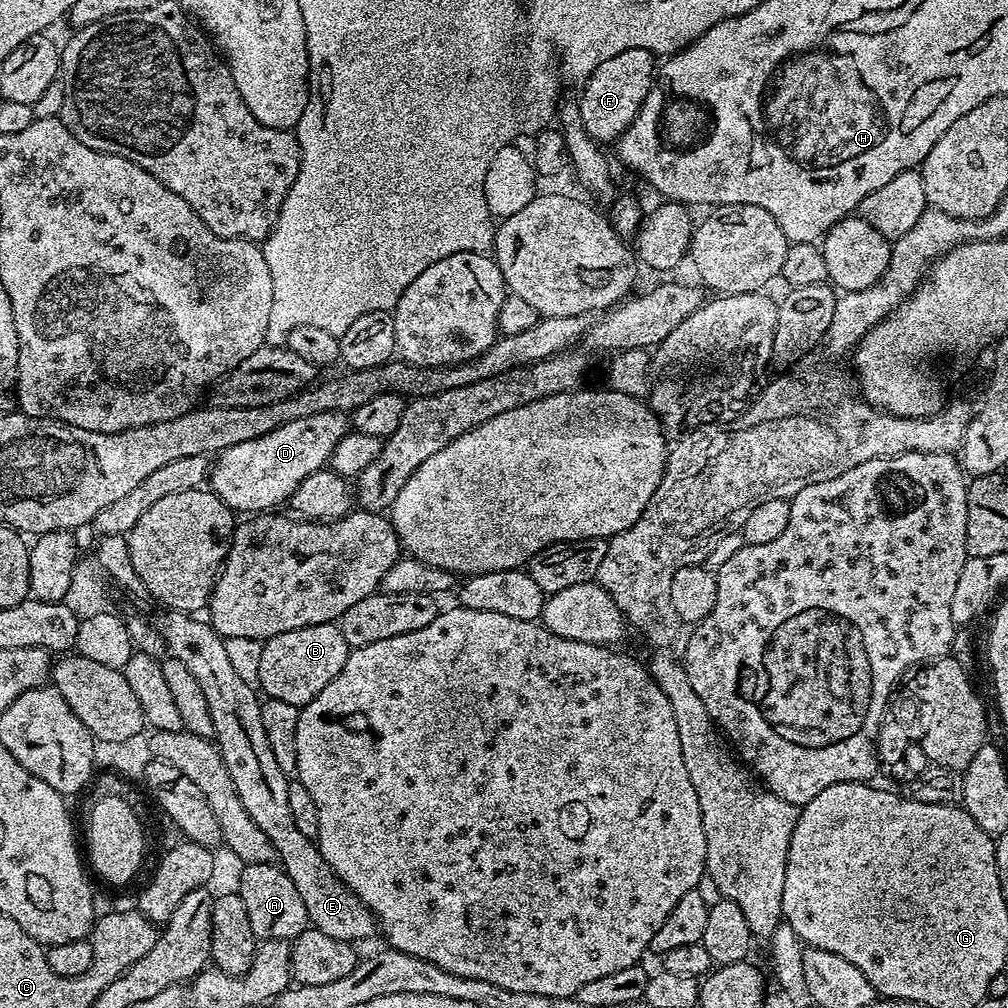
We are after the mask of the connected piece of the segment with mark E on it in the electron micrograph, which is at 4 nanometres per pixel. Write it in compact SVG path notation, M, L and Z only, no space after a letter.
M168 610L163 614L165 616L158 620L158 627L164 643L167 644L169 653L178 657L191 670L198 686L202 686L202 694L206 694L206 706L210 706L210 716L214 722L214 743L220 749L220 757L230 774L230 780L234 782L234 790L238 790L238 798L242 802L242 806L246 806L246 812L254 818L256 825L271 841L272 849L285 874L290 878L290 882L294 882L298 895L302 897L302 903L306 905L309 925L322 930L322 934L330 934L330 938L349 942L368 940L372 935L377 935L378 925L372 911L361 902L358 894L354 894L354 890L350 890L350 886L346 886L346 882L342 882L342 878L336 876L330 862L326 862L326 858L322 858L317 841L306 838L306 834L302 834L302 830L298 830L298 826L294 826L294 817L290 814L288 796L289 773L284 772L282 766L278 766L278 761L274 759L274 750L270 750L270 741L267 740L266 730L262 727L261 697L258 695L257 689L253 685L252 689L244 681L243 674L236 669L236 664L232 661L227 646L224 645L227 644L225 637L214 631L211 623L205 622L203 619L201 619L202 621L196 620L200 618L187 612Z

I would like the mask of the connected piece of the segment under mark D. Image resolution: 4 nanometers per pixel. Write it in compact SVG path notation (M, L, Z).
M319 412L304 418L294 418L292 422L270 430L270 434L250 438L250 442L238 442L219 453L210 464L210 490L237 514L263 514L275 509L280 506L276 504L291 499L294 490L307 476L321 471L329 463L335 446L349 431L350 420L343 412Z

